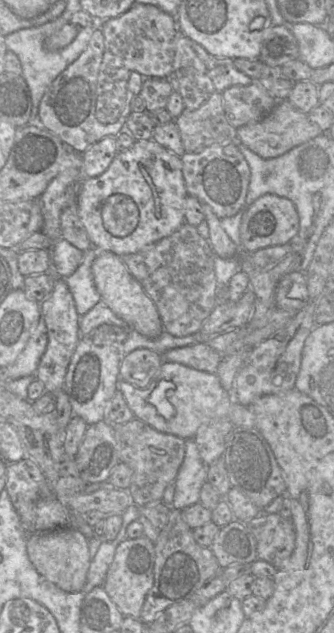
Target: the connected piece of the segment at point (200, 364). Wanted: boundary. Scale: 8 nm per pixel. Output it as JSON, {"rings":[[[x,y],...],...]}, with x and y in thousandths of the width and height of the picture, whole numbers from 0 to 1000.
{"rings":[[[590,542],[503,553],[488,561],[491,572],[536,573],[587,585],[650,589],[668,562],[620,542]]]}

